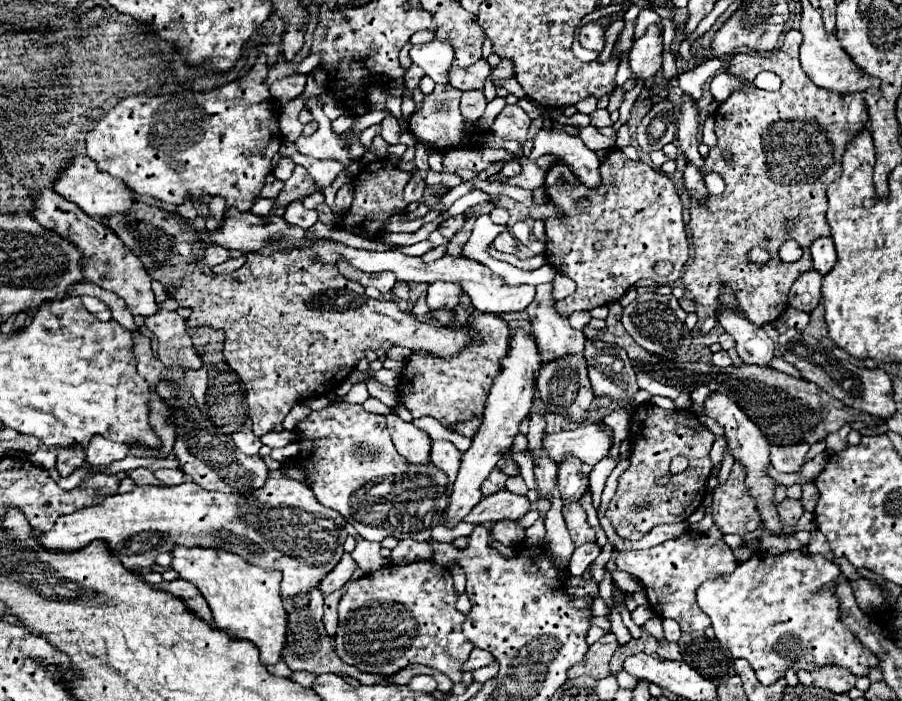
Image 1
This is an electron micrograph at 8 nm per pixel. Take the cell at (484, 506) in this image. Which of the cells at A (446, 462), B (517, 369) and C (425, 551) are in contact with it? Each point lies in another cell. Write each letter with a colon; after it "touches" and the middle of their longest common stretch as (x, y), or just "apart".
A: apart
B: touches (472, 508)
C: apart

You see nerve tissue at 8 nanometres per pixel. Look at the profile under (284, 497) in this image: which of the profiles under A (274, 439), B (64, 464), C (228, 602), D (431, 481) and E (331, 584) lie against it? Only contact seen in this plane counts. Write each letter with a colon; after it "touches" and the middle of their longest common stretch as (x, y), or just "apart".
A: apart
B: apart
C: touches (239, 556)
D: touches (323, 504)
E: touches (331, 569)

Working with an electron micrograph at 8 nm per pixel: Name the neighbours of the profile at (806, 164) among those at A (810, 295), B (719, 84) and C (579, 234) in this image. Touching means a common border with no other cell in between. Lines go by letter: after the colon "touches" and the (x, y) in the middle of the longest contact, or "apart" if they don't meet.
A: touches (794, 282)
B: touches (732, 75)
C: touches (687, 228)

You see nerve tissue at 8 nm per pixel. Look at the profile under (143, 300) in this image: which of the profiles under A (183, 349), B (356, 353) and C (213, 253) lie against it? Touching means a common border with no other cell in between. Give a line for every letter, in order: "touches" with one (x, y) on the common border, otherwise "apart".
A: touches (153, 313)
B: touches (127, 248)
C: apart

